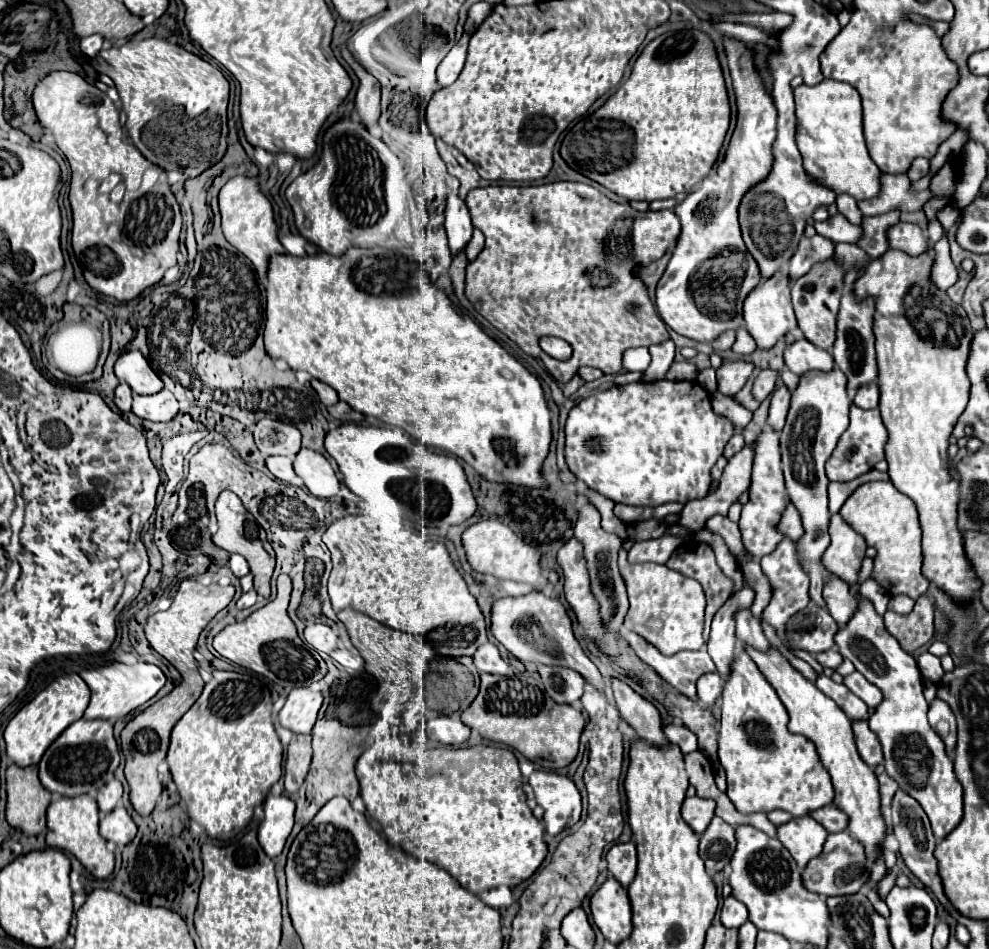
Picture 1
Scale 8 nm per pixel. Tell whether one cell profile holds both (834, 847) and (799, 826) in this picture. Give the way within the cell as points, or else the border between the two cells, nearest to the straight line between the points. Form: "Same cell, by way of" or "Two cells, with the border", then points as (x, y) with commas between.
Two cells, with the border (801, 870), (806, 868), (810, 859), (821, 855), (829, 834)

